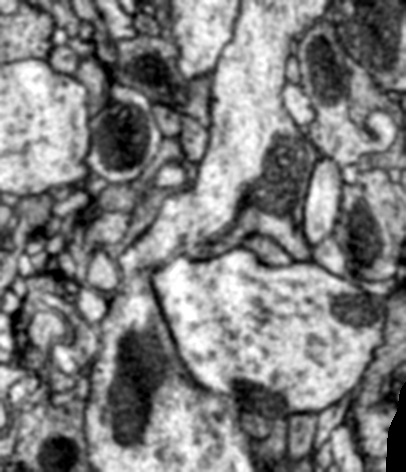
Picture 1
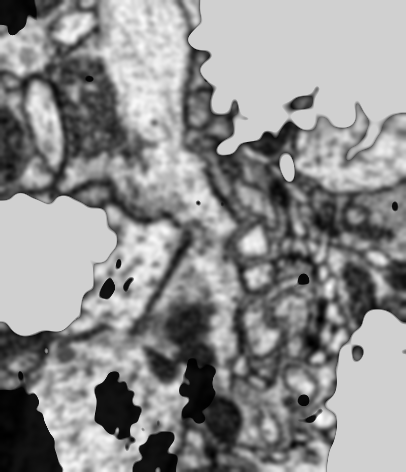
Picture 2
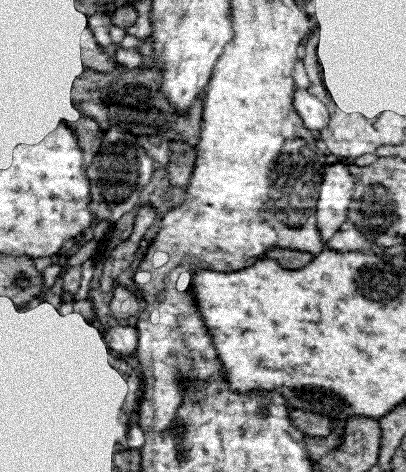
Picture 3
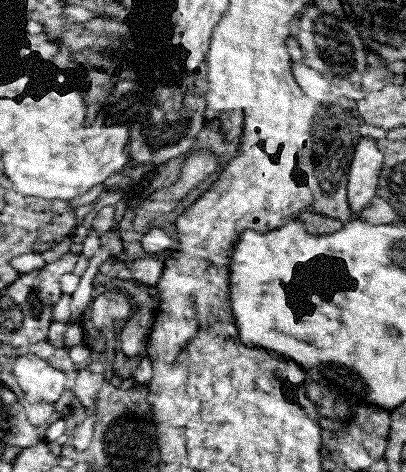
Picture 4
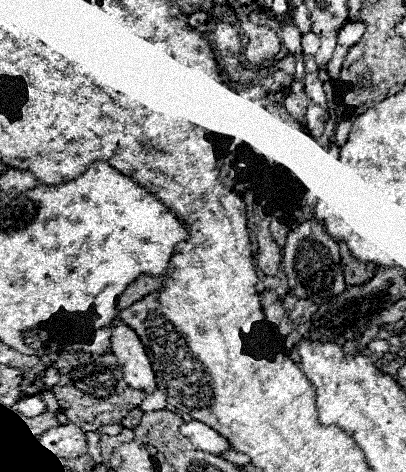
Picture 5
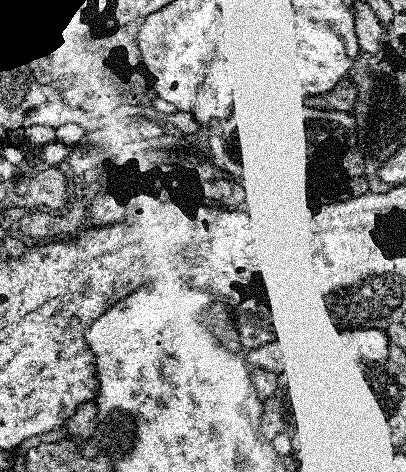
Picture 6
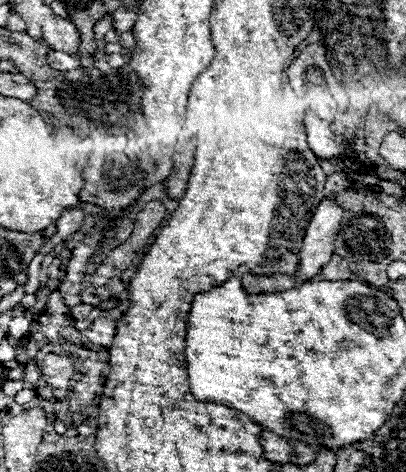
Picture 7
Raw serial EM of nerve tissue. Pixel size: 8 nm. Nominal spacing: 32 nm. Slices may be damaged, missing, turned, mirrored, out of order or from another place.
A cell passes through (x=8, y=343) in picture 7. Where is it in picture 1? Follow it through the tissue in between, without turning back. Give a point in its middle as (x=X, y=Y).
(x=0, y=324)

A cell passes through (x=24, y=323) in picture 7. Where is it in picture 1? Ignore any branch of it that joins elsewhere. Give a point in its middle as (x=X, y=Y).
(x=12, y=303)

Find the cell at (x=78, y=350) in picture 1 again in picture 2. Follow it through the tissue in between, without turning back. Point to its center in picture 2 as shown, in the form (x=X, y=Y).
(x=262, y=339)

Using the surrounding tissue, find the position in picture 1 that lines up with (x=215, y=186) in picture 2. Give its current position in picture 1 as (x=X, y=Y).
(x=149, y=222)

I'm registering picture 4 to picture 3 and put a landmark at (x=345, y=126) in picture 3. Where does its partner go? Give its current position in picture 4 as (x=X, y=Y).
(x=380, y=98)

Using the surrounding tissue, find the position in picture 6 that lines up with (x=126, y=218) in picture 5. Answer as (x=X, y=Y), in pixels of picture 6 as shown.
(x=146, y=325)

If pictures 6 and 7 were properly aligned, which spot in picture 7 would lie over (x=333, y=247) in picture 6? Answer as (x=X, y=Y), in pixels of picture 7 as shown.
(x=232, y=199)

